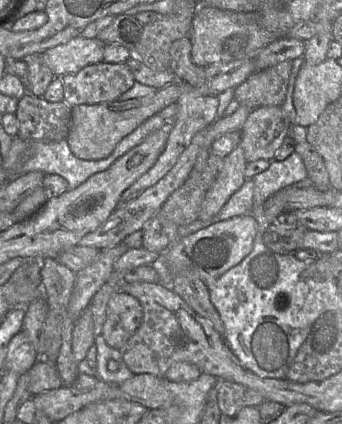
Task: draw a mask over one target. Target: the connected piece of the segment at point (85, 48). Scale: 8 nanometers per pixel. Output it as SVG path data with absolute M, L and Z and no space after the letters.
M74 37L70 41L47 49L43 61L55 77L75 74L90 64L103 61L105 44L97 38Z

